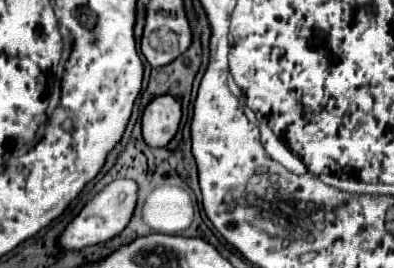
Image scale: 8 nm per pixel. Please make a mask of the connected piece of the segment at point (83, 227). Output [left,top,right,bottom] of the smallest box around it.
[56,180,138,250]

